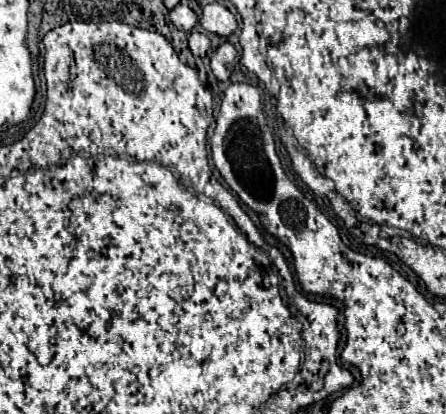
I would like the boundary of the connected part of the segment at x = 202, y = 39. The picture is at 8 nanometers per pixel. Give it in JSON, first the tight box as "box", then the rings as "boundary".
{"box":[188,32,211,57],"boundary":[[[194,32],[188,38],[188,45],[195,57],[204,57],[211,47],[211,42],[207,34]]]}

